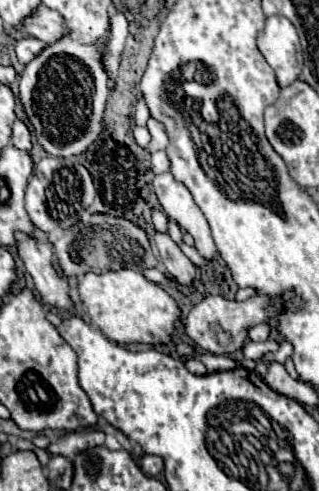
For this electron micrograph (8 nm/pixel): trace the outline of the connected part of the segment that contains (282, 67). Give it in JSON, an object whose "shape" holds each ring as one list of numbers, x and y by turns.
{"shape":[[270,16,258,34,258,48,274,68,280,86,288,86,299,77,303,67,300,39,294,24,282,16]]}

